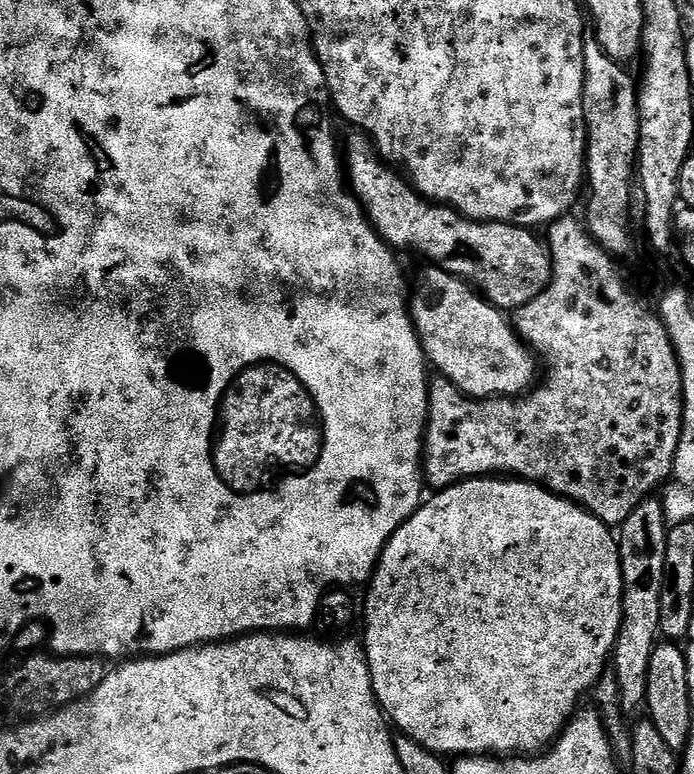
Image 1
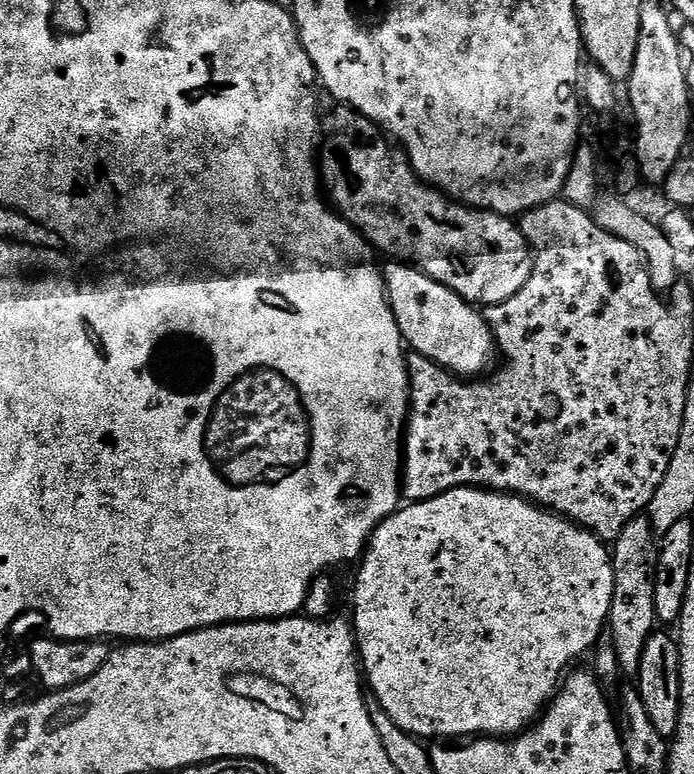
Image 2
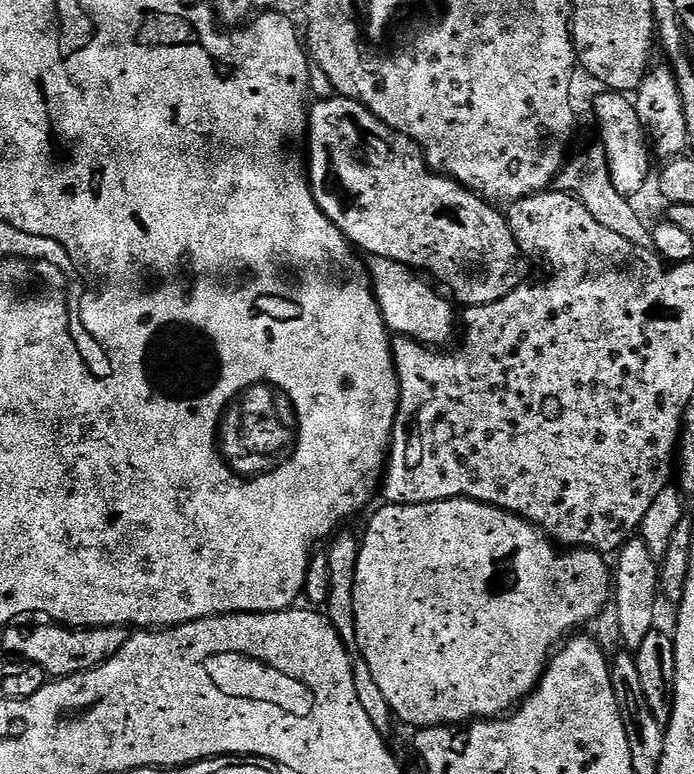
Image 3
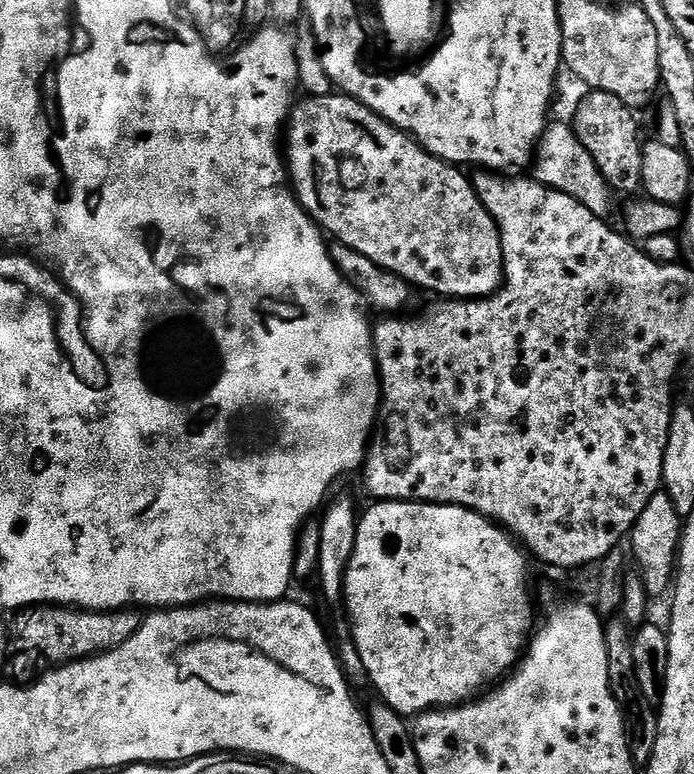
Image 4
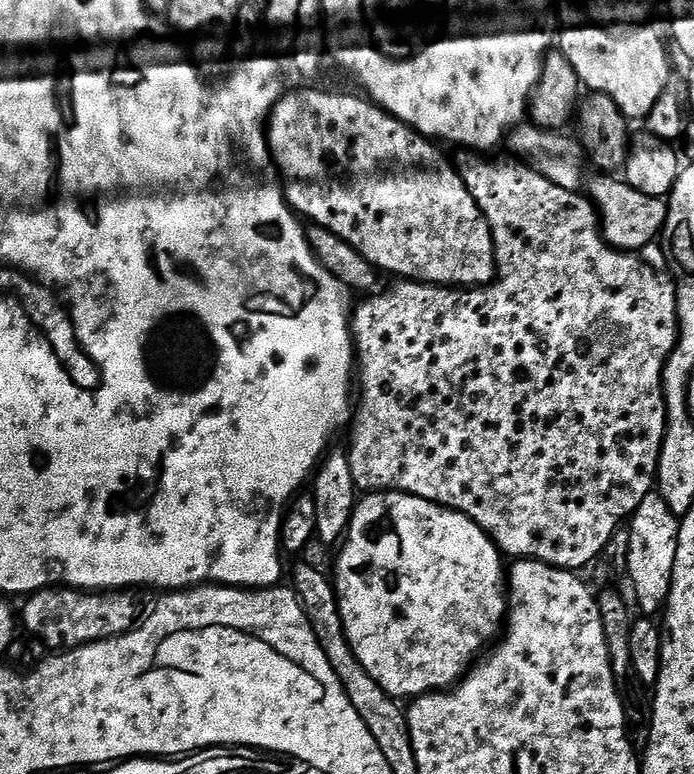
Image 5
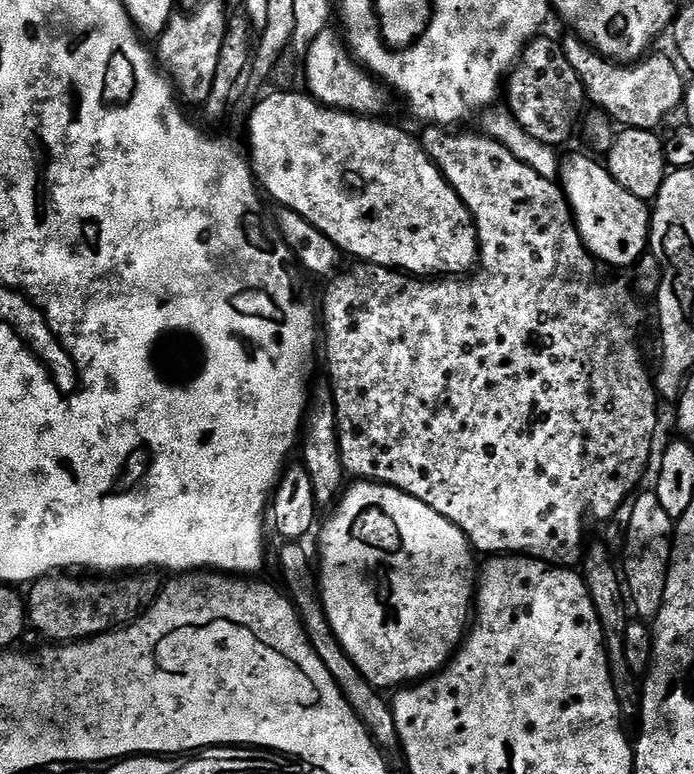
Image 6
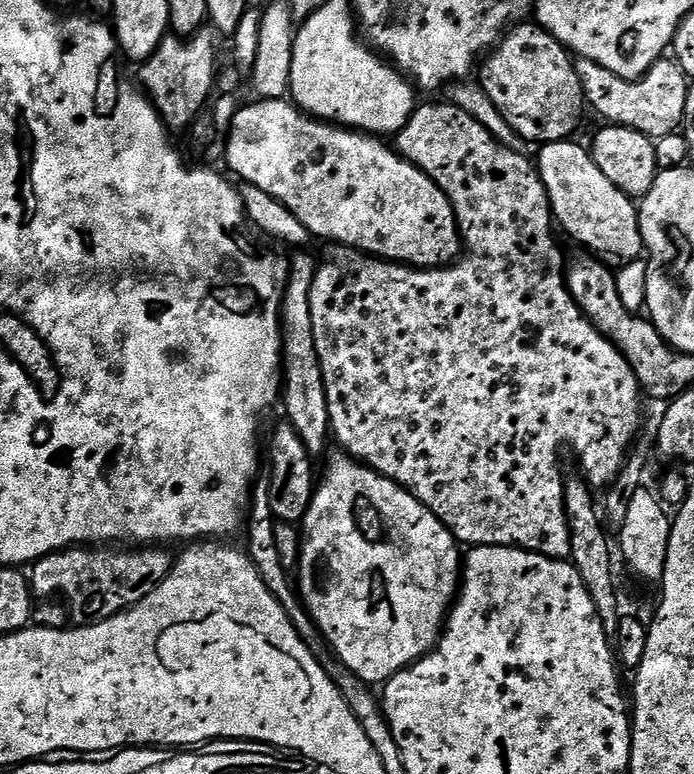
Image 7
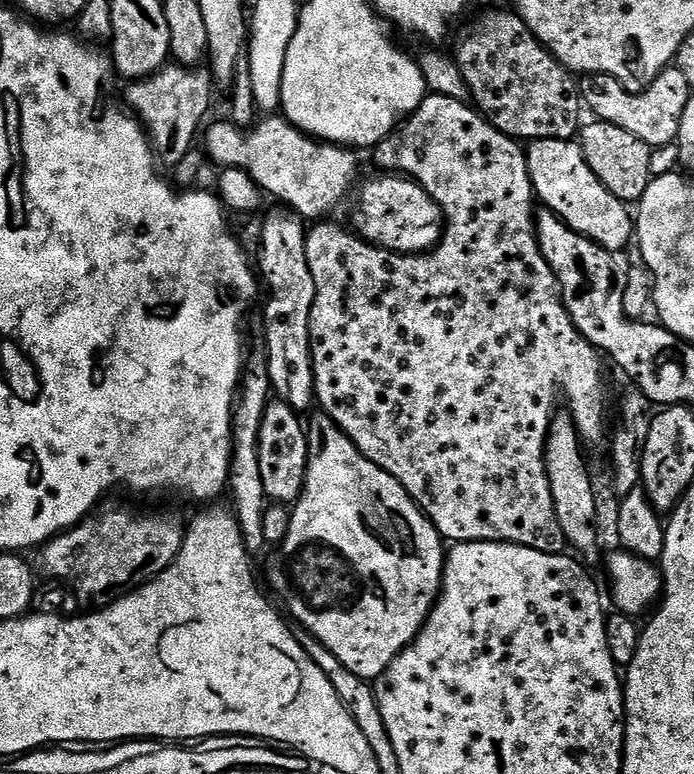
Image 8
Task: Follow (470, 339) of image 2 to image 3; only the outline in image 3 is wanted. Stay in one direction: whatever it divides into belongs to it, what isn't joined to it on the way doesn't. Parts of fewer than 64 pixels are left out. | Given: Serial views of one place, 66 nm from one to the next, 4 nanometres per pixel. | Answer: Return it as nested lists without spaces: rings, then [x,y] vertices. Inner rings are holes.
[[[377,256],[367,257],[366,271],[368,279],[372,281],[372,290],[376,294],[376,301],[389,333],[409,336],[410,339],[429,346],[447,345],[444,343],[455,332],[457,335],[458,312],[452,309],[453,301],[439,287],[429,283],[421,273],[408,268],[402,262],[394,262],[394,258]]]

